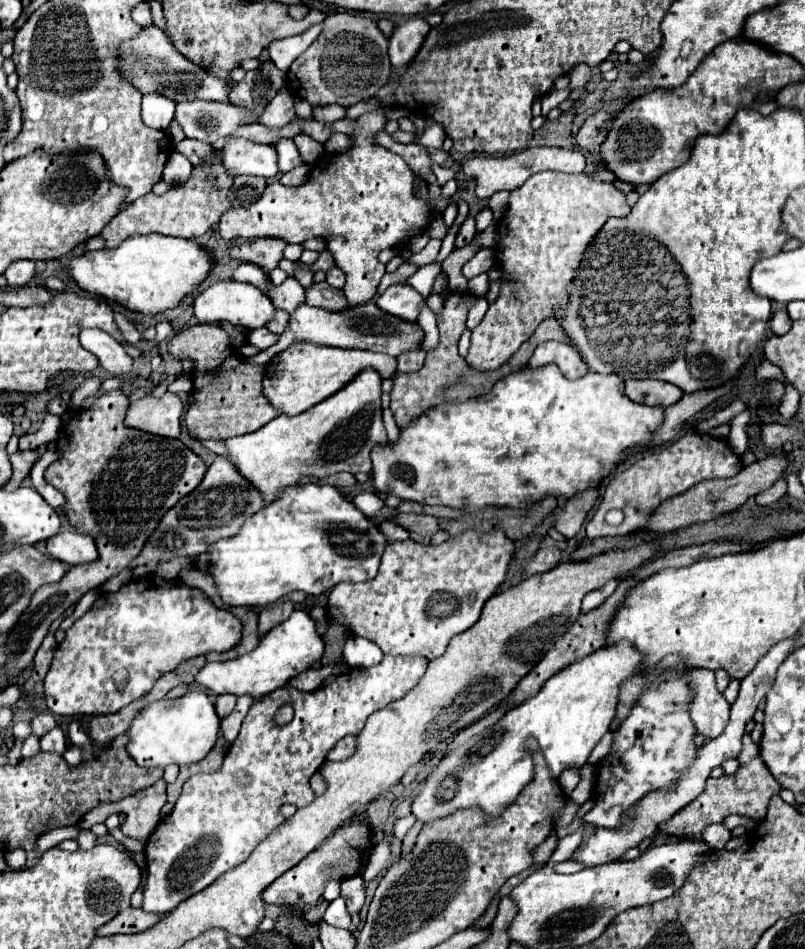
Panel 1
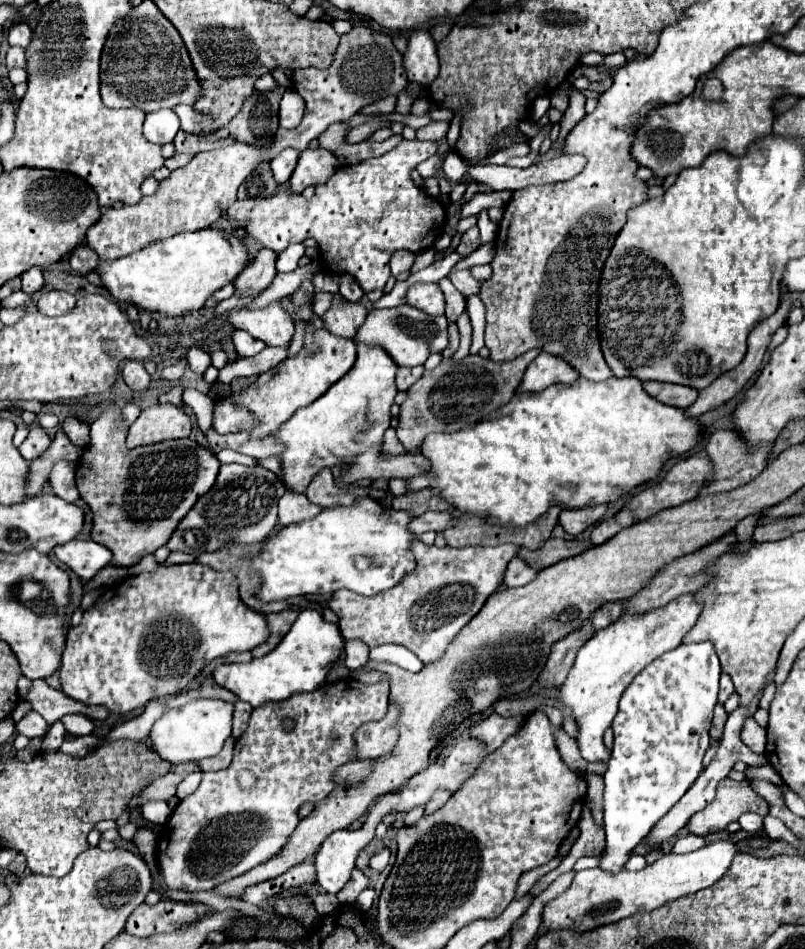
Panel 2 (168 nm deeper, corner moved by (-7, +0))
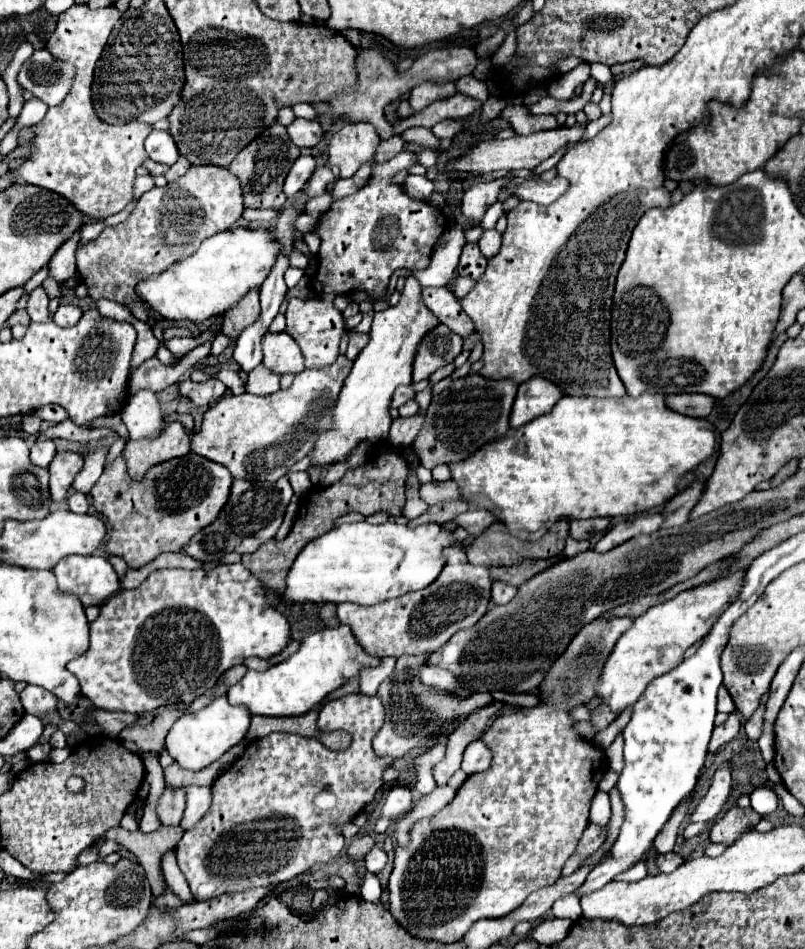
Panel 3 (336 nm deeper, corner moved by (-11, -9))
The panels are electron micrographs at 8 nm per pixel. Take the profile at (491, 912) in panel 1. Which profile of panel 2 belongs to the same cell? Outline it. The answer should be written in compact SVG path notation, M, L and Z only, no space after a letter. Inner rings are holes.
M546 863L542 865L542 867L536 867L525 872L518 881L515 898L518 899L524 896L531 889L532 885L538 881L538 879L547 874L548 871L552 871L556 865L558 865L558 863Z

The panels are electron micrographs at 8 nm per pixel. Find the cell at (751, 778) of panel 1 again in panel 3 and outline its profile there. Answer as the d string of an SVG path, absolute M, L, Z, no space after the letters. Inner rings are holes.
M730 808L722 820L718 820L710 830L710 840L716 844L730 846L734 840L740 838L740 834L754 830L754 826L762 820L760 814L756 814L752 808Z

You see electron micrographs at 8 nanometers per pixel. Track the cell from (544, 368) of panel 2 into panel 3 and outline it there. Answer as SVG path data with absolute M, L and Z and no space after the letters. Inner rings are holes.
M534 378L518 386L518 394L512 406L510 428L518 428L554 408L554 404L562 398L562 392L550 380Z

